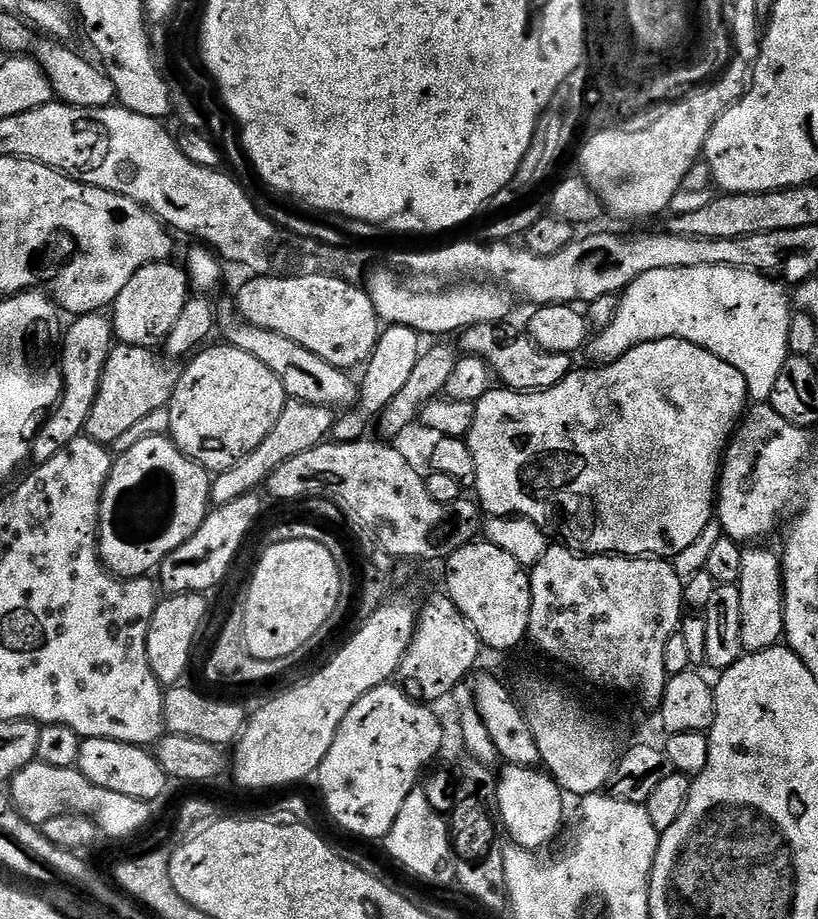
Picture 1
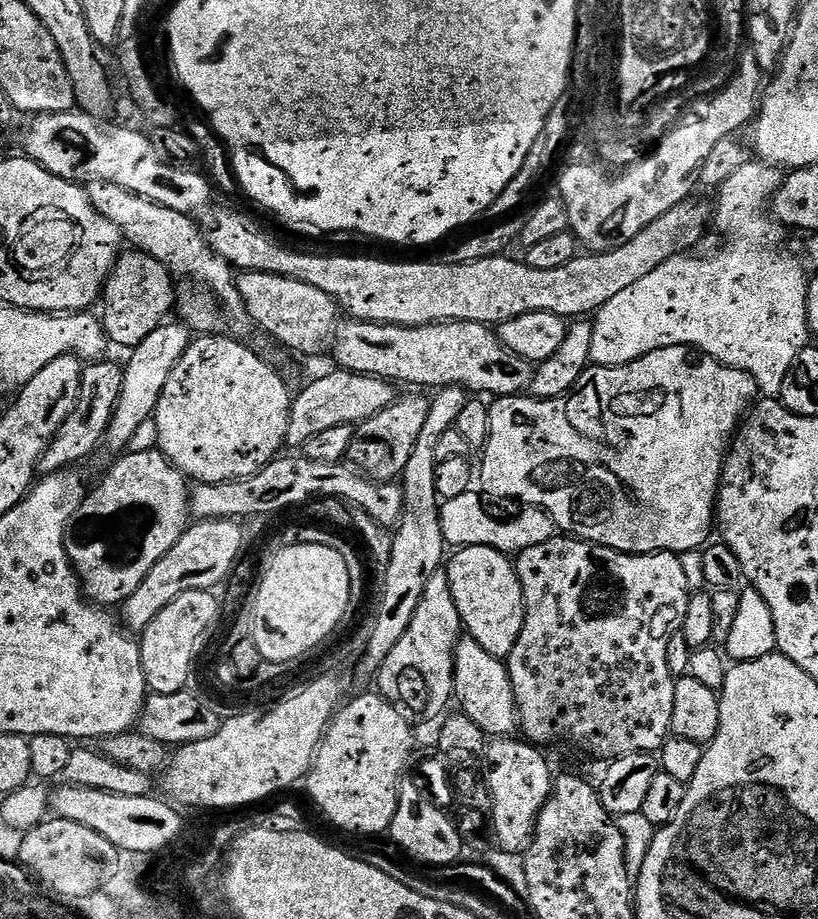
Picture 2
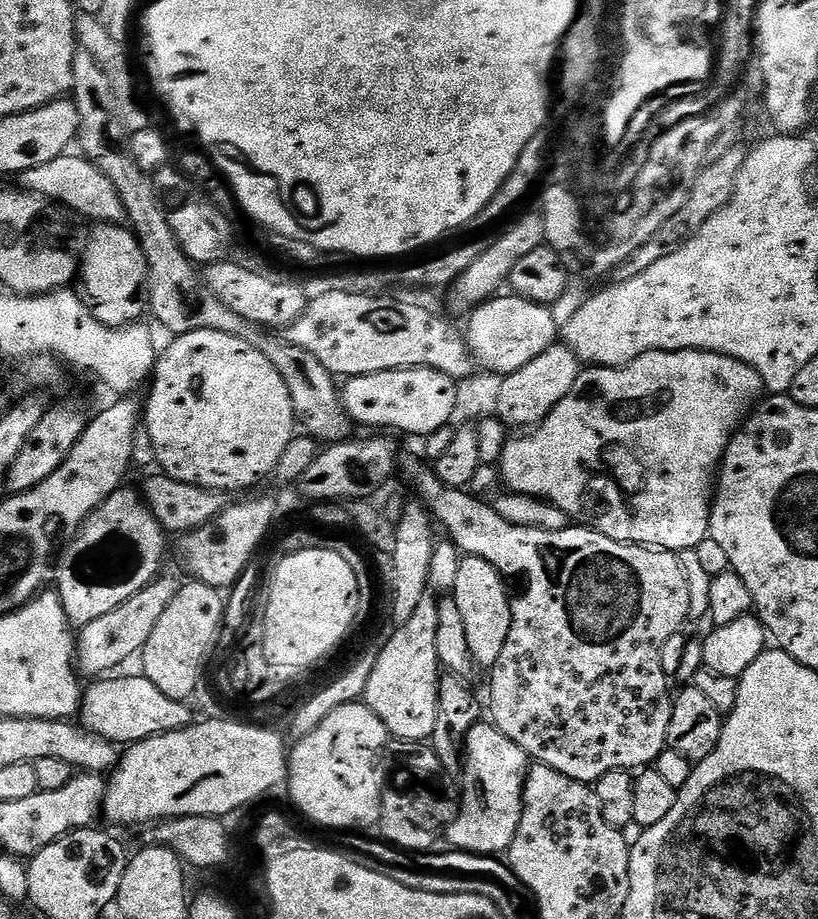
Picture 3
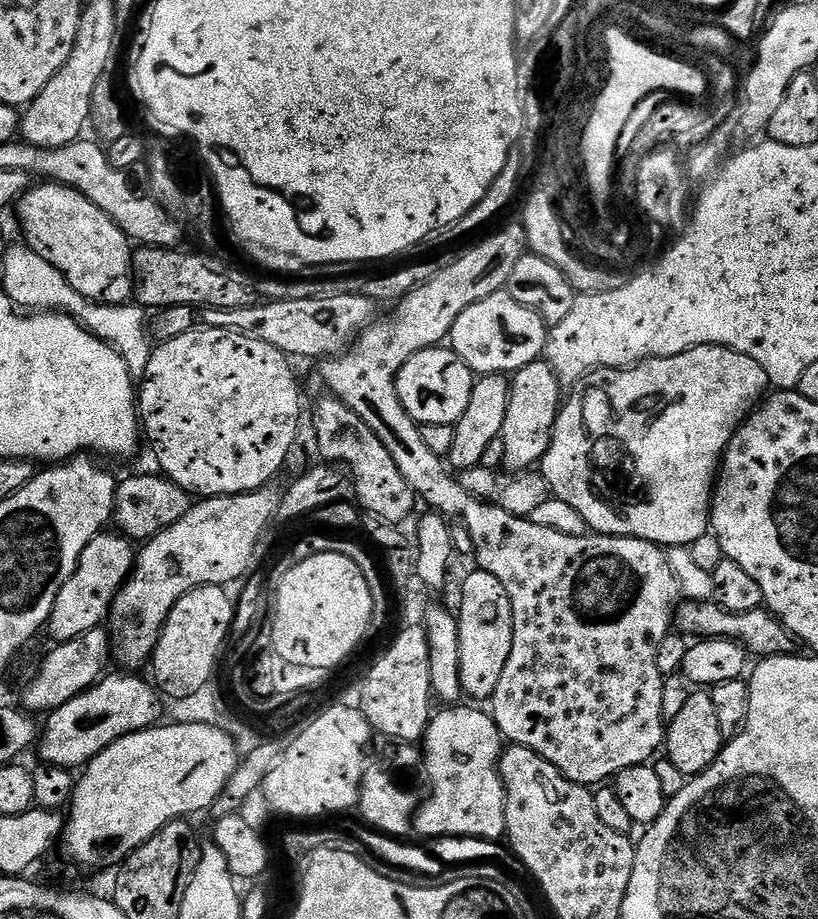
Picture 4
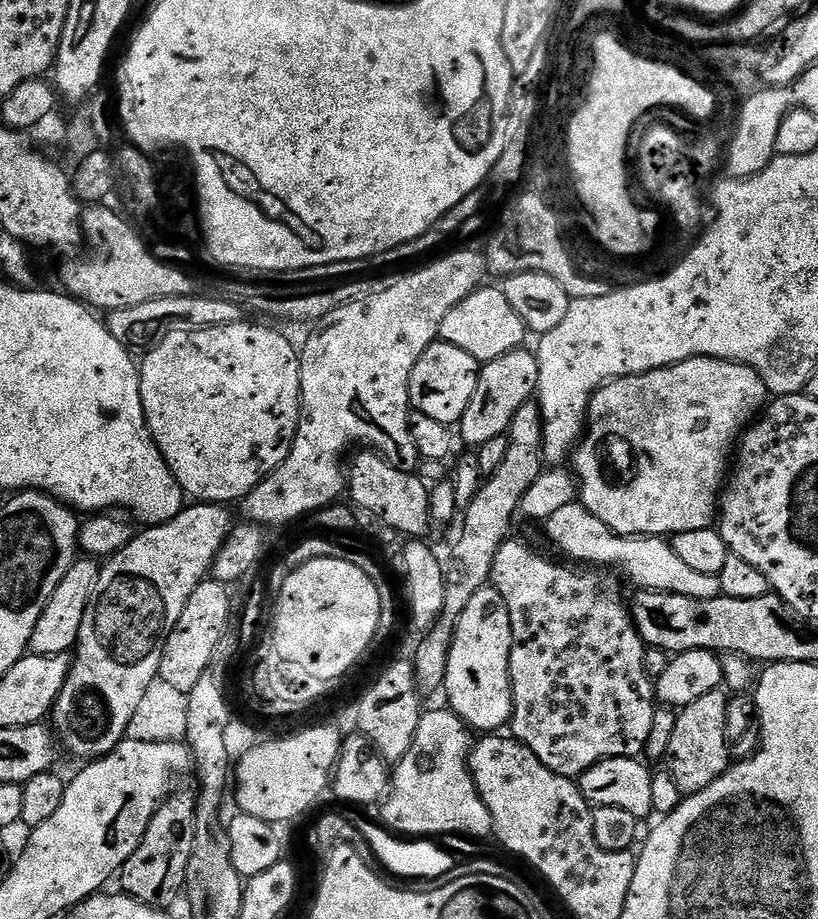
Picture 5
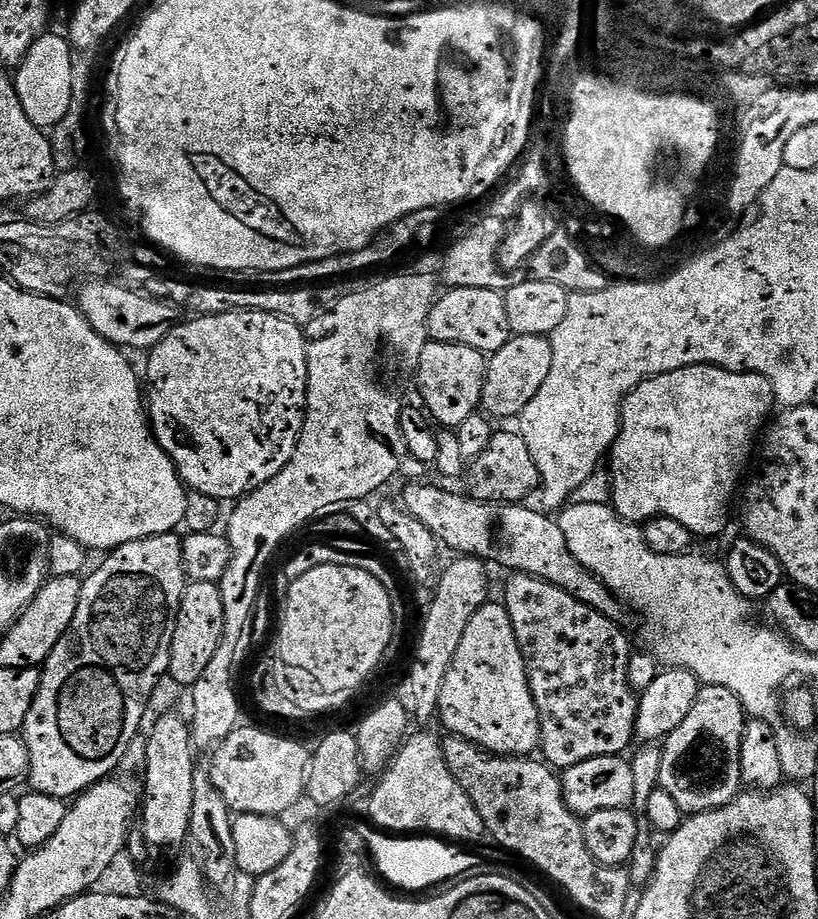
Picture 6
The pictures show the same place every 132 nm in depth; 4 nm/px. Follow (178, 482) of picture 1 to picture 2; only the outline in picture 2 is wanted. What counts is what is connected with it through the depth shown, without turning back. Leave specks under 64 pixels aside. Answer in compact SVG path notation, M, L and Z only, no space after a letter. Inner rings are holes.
M159 450L144 453L129 451L127 454L121 455L117 460L120 461L105 474L104 481L97 488L93 487L88 495L85 496L82 506L78 506L74 518L68 523L66 538L64 539L66 554L70 558L72 569L76 572L76 576L80 580L80 587L83 588L84 595L92 603L101 606L123 605L124 601L130 598L130 594L134 594L134 590L138 590L138 586L142 586L146 574L150 574L150 570L154 570L154 562L158 562L158 558L162 558L162 554L166 554L166 550L170 550L170 546L174 546L174 542L178 542L178 538L182 538L184 531L190 527L190 509L188 507L188 498L190 495L189 481Z

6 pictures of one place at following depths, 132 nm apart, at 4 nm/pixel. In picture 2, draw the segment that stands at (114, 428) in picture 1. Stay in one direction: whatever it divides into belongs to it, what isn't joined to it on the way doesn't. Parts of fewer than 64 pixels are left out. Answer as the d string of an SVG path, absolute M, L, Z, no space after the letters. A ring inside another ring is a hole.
M101 358L89 363L82 374L82 388L78 390L78 402L66 422L62 422L62 430L50 442L50 446L42 454L40 476L49 476L63 468L79 465L79 460L84 460L96 447L105 443L110 420L116 409L118 398L124 389L124 370L118 363L111 364L108 358Z

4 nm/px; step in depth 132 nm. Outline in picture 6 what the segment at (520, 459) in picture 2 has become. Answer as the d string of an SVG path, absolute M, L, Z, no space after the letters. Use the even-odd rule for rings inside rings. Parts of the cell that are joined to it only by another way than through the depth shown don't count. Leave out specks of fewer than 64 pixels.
M699 364L649 376L620 407L620 433L612 443L606 464L612 479L612 507L624 520L634 524L643 525L646 520L665 516L682 522L693 537L718 535L728 524L732 495L736 487L737 492L741 487L740 475L752 456L752 443L769 423L772 408L774 397L770 382L757 372L731 372L713 364Z

